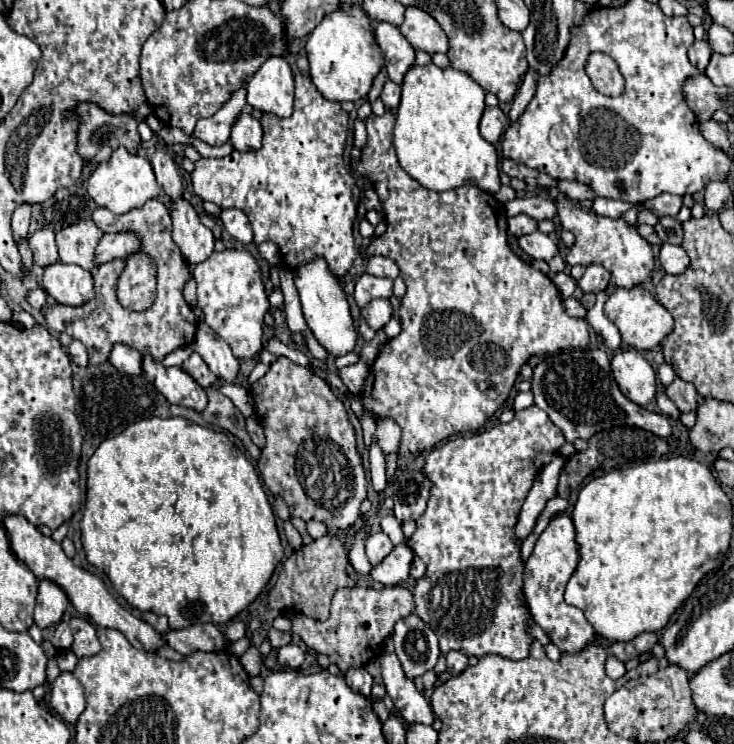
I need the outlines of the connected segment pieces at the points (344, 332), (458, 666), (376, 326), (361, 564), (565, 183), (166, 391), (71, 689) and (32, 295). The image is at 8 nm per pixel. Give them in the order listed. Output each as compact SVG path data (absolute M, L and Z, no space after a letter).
M314 256L314 260L298 266L294 284L300 294L306 324L310 326L316 340L332 356L342 356L346 352L352 352L356 346L356 328L354 328L352 316L350 316L350 308L348 308L348 300L346 300L342 282L336 274L330 272L326 260L322 260L322 256Z
M448 652L446 662L448 662L448 672L452 676L458 676L468 668L468 656L464 656L462 652Z
M372 300L366 308L362 308L362 316L372 330L380 330L392 318L392 306L388 300Z
M360 530L360 532L354 536L352 548L350 548L350 564L354 566L354 570L356 570L358 574L368 576L372 566L370 566L370 562L368 562L368 558L366 558L366 554L364 554L364 538L366 538L364 530Z
M560 180L558 182L558 188L568 196L568 198L576 198L576 200L594 200L596 198L596 192L586 186L586 184L580 184L580 182L570 182L570 180Z
M144 356L142 366L144 366L144 376L148 378L148 382L152 382L158 388L158 392L166 396L170 404L204 412L204 408L208 406L204 388L200 388L180 366L164 368L162 362L156 362L150 356Z
M62 672L54 682L52 682L52 692L50 692L50 706L68 722L76 724L78 716L86 708L86 692L78 678L70 672Z
M36 288L36 290L30 290L28 292L28 296L26 296L26 300L28 300L28 304L32 306L32 308L44 308L44 304L46 304L46 292L42 290L42 288Z

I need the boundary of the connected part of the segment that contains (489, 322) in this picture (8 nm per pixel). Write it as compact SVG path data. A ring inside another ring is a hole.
M386 110L386 114L382 114L382 116L374 116L372 114L364 122L366 122L366 130L368 130L368 142L366 142L366 146L362 150L362 160L358 164L354 164L354 168L360 174L366 174L374 182L374 190L378 192L378 196L382 200L382 206L384 206L384 212L386 212L386 224L388 224L388 230L382 236L378 236L378 238L374 238L370 242L370 246L366 248L366 254L368 256L382 254L382 256L392 258L398 264L398 268L400 268L400 276L402 276L402 280L406 284L406 294L404 294L402 306L400 306L402 332L382 346L378 358L370 366L370 374L368 374L368 378L364 382L364 390L360 392L360 400L362 400L364 410L370 412L376 422L392 418L402 428L402 442L400 442L398 456L400 458L408 458L408 456L420 456L424 450L432 450L436 444L440 444L440 442L444 442L444 440L448 440L448 438L452 438L456 434L478 432L478 428L482 428L484 422L506 402L506 398L510 396L510 390L512 390L512 386L514 386L514 382L518 378L520 366L530 356L534 356L534 354L552 354L552 352L558 352L558 350L564 350L564 348L586 348L588 342L590 342L590 338L588 338L588 324L586 324L586 320L584 318L572 318L572 316L566 314L560 290L548 278L548 274L536 270L528 262L522 262L510 250L510 246L506 242L506 214L504 214L502 206L494 200L492 194L482 192L474 184L460 186L456 190L446 190L446 192L434 192L434 190L428 190L428 188L420 186L398 164L398 158L396 158L396 152L394 152L394 144L392 144L394 114L390 110Z

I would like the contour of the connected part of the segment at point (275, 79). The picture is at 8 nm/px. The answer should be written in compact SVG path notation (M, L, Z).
M282 56L268 58L254 76L246 82L248 104L260 112L270 112L280 118L292 114L294 76Z

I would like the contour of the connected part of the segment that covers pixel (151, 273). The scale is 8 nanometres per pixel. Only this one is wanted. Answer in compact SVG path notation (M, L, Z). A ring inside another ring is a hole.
M138 252L126 260L118 278L118 302L126 310L144 312L156 296L156 264L150 256Z

